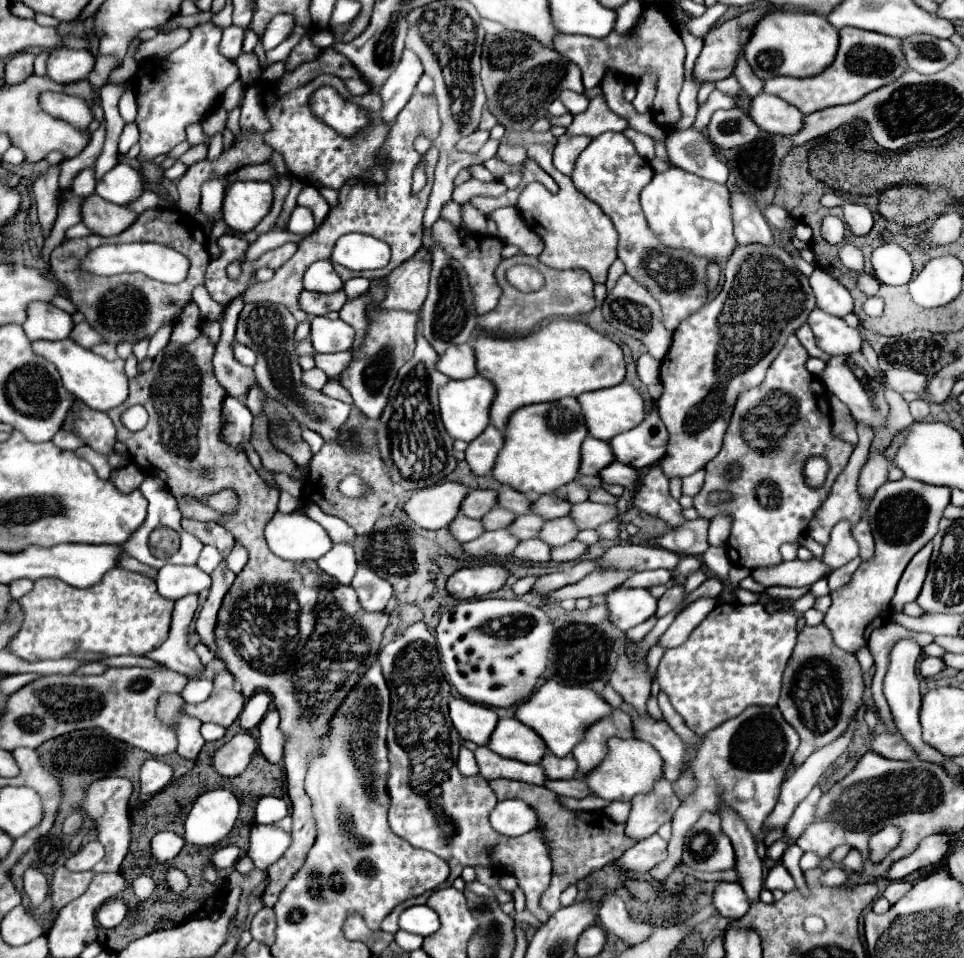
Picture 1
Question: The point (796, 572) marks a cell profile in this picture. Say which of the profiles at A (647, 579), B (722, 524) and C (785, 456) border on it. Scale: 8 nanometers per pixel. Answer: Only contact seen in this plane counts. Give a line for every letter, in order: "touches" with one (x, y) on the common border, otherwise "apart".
A: apart
B: apart
C: touches (767, 566)

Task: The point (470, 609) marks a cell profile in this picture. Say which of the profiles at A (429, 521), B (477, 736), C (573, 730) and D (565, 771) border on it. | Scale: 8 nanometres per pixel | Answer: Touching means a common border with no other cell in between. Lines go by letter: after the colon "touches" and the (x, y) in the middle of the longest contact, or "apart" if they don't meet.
A: apart
B: touches (475, 702)
C: touches (530, 695)
D: apart

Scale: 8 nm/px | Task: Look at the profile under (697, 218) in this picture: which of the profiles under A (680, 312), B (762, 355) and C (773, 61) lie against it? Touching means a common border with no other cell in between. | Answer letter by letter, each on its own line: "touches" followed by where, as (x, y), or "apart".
A: touches (654, 231)
B: touches (729, 256)
C: apart

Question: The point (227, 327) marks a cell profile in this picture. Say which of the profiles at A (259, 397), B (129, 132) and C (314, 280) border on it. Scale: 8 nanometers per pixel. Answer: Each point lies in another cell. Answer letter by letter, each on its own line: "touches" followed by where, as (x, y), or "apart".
A: touches (247, 391)
B: apart
C: apart

